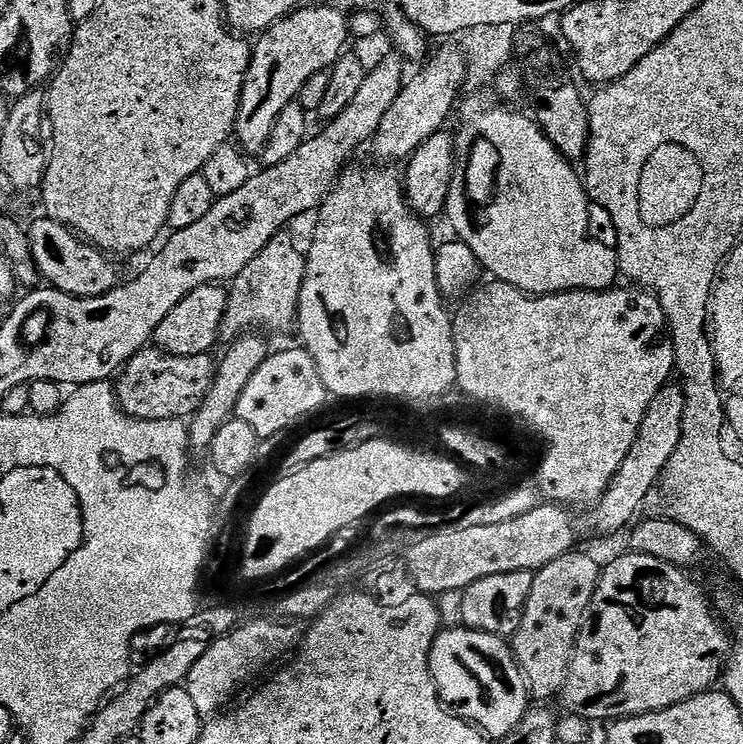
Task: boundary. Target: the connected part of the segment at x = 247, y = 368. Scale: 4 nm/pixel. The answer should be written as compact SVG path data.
M245 334L239 340L229 343L224 357L219 357L214 382L206 398L200 403L200 409L194 413L187 425L188 442L193 453L207 453L214 442L214 434L218 434L226 421L233 419L238 398L242 398L242 390L246 390L246 382L254 378L254 370L258 370L258 366L262 366L262 362L266 362L270 354L270 347L268 348L263 339L267 340L260 334Z

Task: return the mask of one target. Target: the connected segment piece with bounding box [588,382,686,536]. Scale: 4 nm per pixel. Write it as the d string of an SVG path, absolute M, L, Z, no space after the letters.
M679 383L664 384L662 390L654 394L654 402L650 402L650 410L646 410L646 418L642 418L642 426L638 426L638 438L634 438L634 446L630 446L626 462L622 462L618 474L614 474L610 486L604 491L604 497L591 505L592 517L589 518L588 524L592 527L594 535L612 536L615 532L622 531L624 527L627 529L641 515L640 507L647 502L652 488L654 492L659 485L666 462L670 462L670 454L678 450L685 414L686 398Z

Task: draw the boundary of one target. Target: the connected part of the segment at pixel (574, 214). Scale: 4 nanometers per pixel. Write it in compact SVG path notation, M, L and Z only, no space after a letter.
M465 95L458 104L460 125L454 128L456 169L448 191L446 220L452 223L459 243L474 250L481 269L493 281L509 284L530 296L555 292L607 292L621 275L615 247L588 236L592 232L592 208L588 190L573 161L564 157L530 115L503 108L488 96Z

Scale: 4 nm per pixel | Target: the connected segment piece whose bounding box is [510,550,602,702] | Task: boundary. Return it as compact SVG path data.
M580 551L568 552L533 575L522 622L510 640L512 653L528 679L531 699L536 702L548 702L551 696L552 699L559 697L568 677L580 627L600 581L601 561Z

